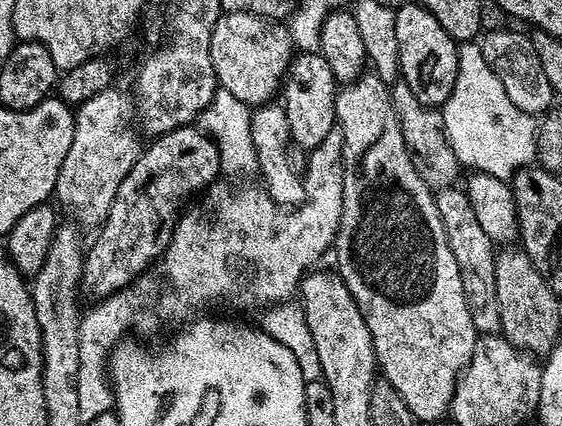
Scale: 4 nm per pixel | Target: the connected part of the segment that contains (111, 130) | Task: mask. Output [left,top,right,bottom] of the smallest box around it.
[55,88,142,227]

